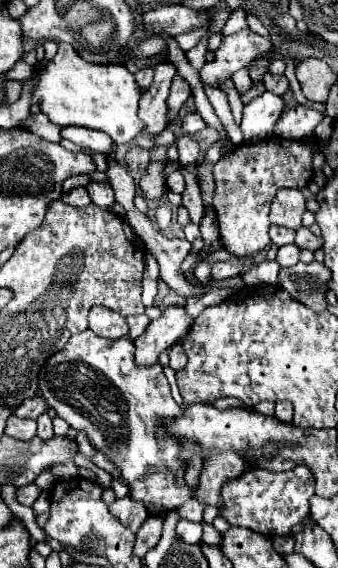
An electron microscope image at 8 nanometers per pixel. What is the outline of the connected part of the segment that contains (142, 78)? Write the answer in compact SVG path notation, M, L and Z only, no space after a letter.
M144 67L136 73L136 83L142 87L142 89L148 89L150 83L152 83L152 77L154 77L154 67Z

